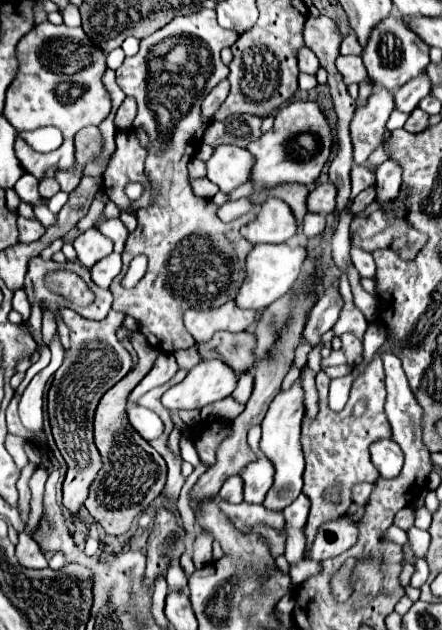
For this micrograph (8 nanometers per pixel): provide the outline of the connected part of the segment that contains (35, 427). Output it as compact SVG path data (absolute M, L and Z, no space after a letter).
M59 337L53 339L49 349L53 353L51 363L31 379L31 383L27 385L27 389L23 391L21 401L19 401L21 423L25 423L25 429L29 429L29 433L33 433L35 437L43 431L43 391L45 391L45 383L63 363L63 347L59 343Z

